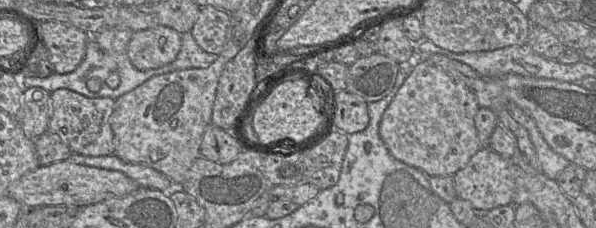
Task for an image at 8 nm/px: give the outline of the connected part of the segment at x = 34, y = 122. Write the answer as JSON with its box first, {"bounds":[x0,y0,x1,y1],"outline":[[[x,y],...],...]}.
{"bounds":[19,87,51,140],"outline":[[[40,87],[24,91],[22,98],[24,117],[19,124],[28,138],[35,140],[48,131],[51,106],[51,92]]]}

